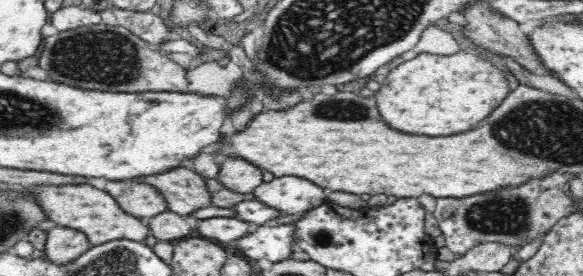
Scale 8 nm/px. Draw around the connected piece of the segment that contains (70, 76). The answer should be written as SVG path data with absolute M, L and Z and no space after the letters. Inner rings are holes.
M92 25L62 31L42 41L40 67L52 81L74 85L80 89L100 89L116 93L142 93L142 91L170 91L189 93L185 69L171 61L138 36L124 27Z

